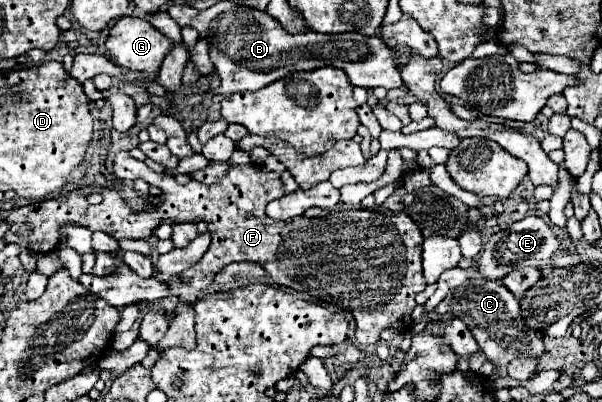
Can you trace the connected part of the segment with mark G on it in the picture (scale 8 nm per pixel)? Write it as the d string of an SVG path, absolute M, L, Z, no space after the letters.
M121 16L111 28L105 42L105 48L109 50L109 58L133 72L141 72L143 78L149 78L149 74L159 70L159 64L163 62L165 54L171 48L171 40L163 36L155 26L151 26L149 20L135 18L135 16Z

